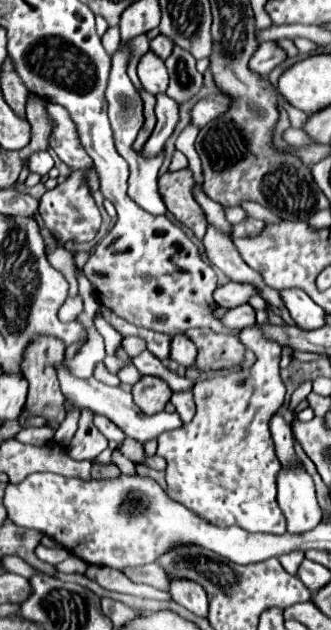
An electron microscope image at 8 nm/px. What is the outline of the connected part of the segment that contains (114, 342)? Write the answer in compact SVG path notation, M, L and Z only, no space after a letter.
M94 317L94 325L96 325L96 329L100 331L100 335L104 337L104 343L106 343L106 353L108 355L114 355L114 349L118 347L118 345L122 345L122 335L108 323L108 321L104 321L102 317Z

